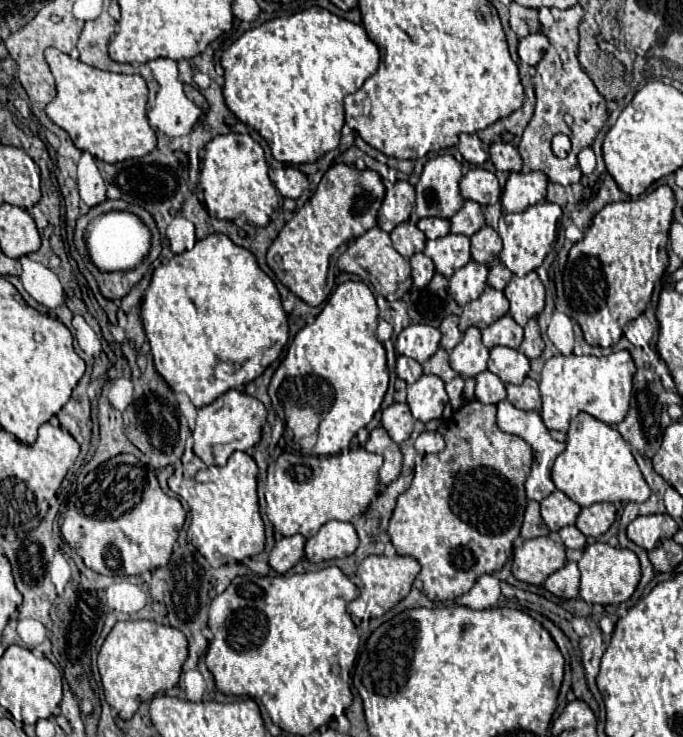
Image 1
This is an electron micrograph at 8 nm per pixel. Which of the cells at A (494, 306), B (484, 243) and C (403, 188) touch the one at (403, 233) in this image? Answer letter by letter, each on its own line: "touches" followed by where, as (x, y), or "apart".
A: apart
B: apart
C: touches (399, 224)

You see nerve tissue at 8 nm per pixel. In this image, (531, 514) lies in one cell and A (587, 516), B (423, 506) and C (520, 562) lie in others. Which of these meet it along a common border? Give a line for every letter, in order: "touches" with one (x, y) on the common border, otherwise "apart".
A: apart
B: touches (523, 517)
C: touches (536, 536)

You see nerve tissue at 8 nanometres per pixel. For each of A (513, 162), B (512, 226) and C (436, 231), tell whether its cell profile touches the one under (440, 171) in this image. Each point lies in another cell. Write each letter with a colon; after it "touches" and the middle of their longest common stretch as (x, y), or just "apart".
A: apart
B: apart
C: touches (434, 216)

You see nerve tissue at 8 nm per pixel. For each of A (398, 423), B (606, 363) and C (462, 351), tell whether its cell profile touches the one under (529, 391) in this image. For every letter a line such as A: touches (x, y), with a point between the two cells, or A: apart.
A: apart
B: touches (540, 396)
C: apart

